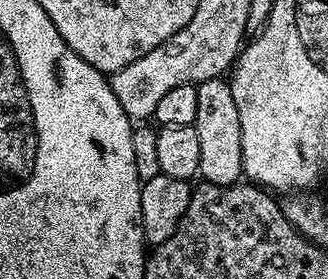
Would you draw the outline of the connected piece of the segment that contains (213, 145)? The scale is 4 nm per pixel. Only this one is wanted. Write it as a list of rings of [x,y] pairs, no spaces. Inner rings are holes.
[[[226,79],[206,80],[197,85],[197,118],[194,122],[197,138],[201,145],[201,166],[199,176],[208,184],[229,187],[240,183],[243,176],[241,152],[241,117],[237,115],[237,102],[233,102],[233,90]]]

